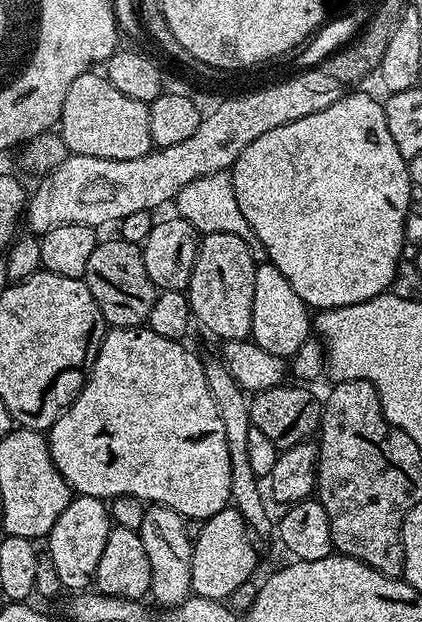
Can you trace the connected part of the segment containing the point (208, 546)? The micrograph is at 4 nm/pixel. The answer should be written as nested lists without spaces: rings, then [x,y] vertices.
[[[233,506],[224,508],[218,514],[214,514],[210,519],[204,521],[202,534],[192,541],[192,565],[190,566],[191,591],[202,598],[210,598],[221,602],[227,601],[238,590],[238,586],[249,583],[253,579],[252,571],[256,568],[256,548],[252,545],[254,541],[253,533],[249,531],[249,526],[243,520],[242,514]]]

